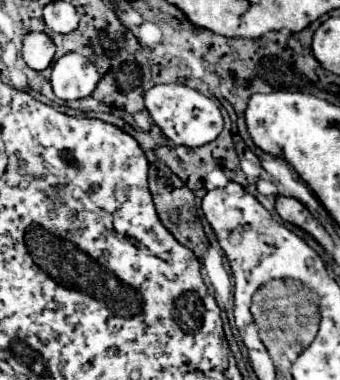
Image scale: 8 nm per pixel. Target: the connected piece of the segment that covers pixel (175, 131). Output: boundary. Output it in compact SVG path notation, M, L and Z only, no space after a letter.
M169 83L169 85L155 85L145 91L145 109L149 111L151 119L155 125L163 131L167 139L171 139L175 145L185 145L185 147L201 147L205 143L211 143L217 139L217 135L223 129L223 117L219 107L205 97L203 93L179 85L179 83Z

